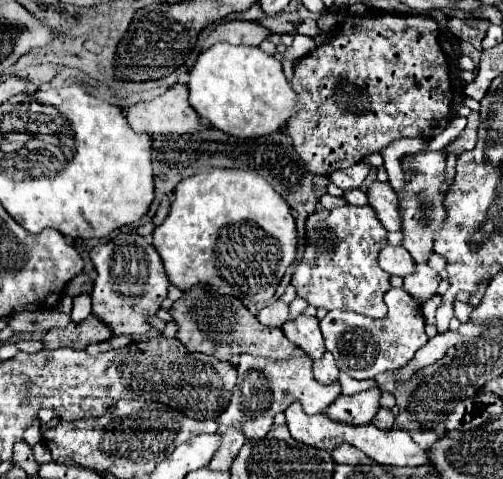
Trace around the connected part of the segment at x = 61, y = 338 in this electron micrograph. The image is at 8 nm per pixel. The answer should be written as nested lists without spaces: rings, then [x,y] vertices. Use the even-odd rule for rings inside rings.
[[[90,314],[84,322],[78,322],[78,324],[70,322],[66,328],[48,330],[42,342],[50,350],[62,348],[62,346],[84,350],[88,344],[104,342],[108,338],[112,338],[112,328],[106,326],[106,322],[94,318],[94,314]]]

